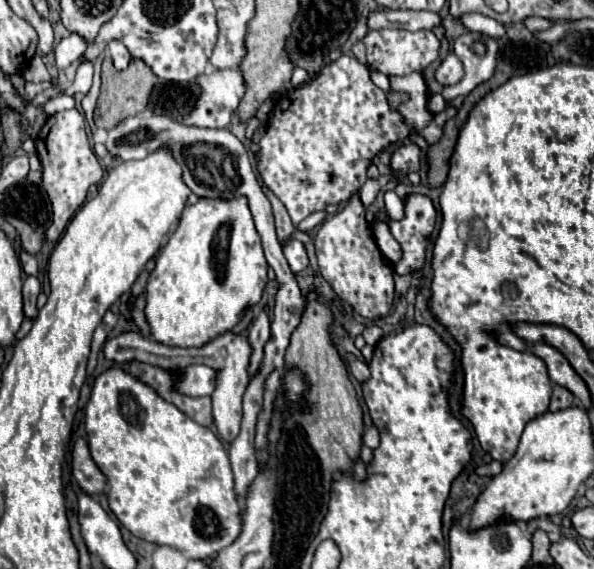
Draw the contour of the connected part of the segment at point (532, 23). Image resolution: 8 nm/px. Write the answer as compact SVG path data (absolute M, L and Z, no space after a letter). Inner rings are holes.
M537 16L525 18L525 20L523 20L523 24L525 24L525 28L527 28L527 30L531 30L531 32L535 32L535 30L545 30L545 28L549 28L549 26L551 26L551 22L549 22L549 20L545 20L545 18L537 18Z

